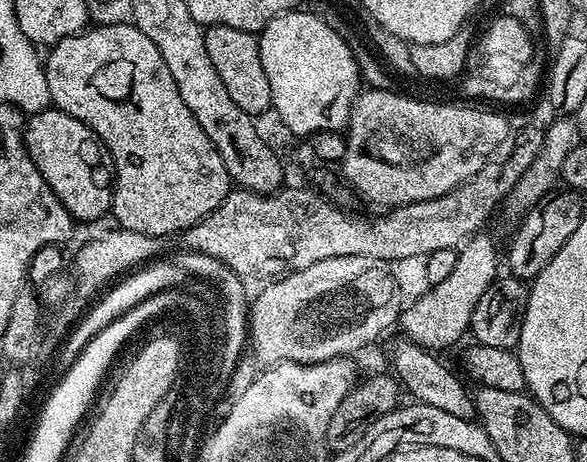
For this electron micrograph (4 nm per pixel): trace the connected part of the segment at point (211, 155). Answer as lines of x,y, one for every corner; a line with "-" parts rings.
128,21
125,22
113,22
110,26
95,27
96,25
94,25
92,28
82,30
80,34
67,36
56,42
43,58
45,75
47,76
47,92
50,103
56,109
67,112
83,124
87,124
109,149
109,155
113,157
115,175
113,179
113,205
111,207
111,218
114,220
112,221
118,227
130,229
131,232
143,232
147,236
165,238
170,236
169,234
176,235
178,232
186,230
187,227
194,226
199,219
205,218
215,208
219,208
221,201
229,195
231,179
223,164
223,156
219,156
215,144
211,144
211,140
207,140
207,132
203,132
203,128
199,128
199,120
195,120
191,108
187,108
187,104
183,104
183,96
179,96
179,88
171,76
171,71
167,69
167,64
163,64
163,56
159,56
159,48
155,48
153,41
139,27

